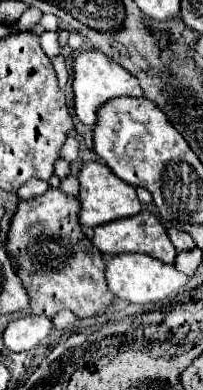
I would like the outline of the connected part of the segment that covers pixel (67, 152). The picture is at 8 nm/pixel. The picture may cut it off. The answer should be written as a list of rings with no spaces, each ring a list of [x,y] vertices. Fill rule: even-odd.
[[[69,135],[69,139],[65,141],[65,145],[61,149],[61,157],[67,159],[67,161],[77,161],[77,157],[79,157],[79,143],[77,143],[75,135]]]

